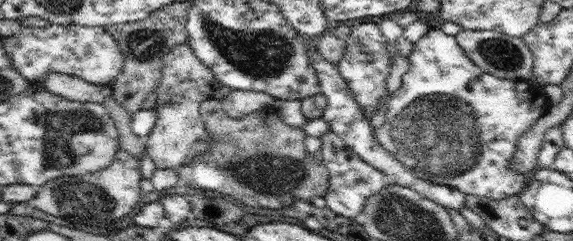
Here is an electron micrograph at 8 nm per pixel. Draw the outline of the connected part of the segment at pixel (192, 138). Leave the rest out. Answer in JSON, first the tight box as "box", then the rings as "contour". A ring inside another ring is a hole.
{"box":[146,43,220,169],"contour":[[[187,43],[175,46],[167,55],[162,57],[162,74],[159,86],[154,93],[153,108],[156,113],[156,122],[146,143],[146,153],[154,161],[157,169],[179,169],[186,163],[191,163],[195,156],[202,151],[208,150],[212,144],[210,133],[205,130],[205,123],[201,118],[199,105],[205,99],[212,98],[215,89],[220,87],[218,79],[196,55]]]}

